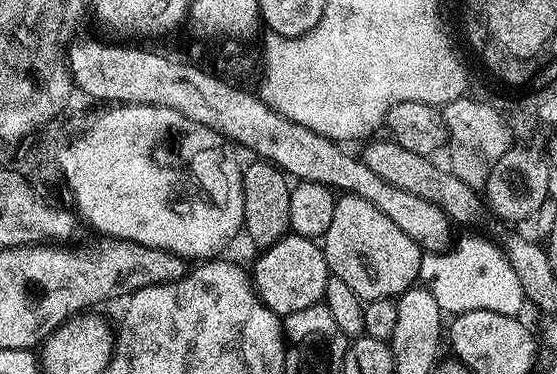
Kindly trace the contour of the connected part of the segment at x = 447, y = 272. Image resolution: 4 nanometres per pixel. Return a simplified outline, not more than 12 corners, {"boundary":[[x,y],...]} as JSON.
{"boundary":[[466,238],[425,253],[443,313],[512,316],[526,304],[501,247]]}

